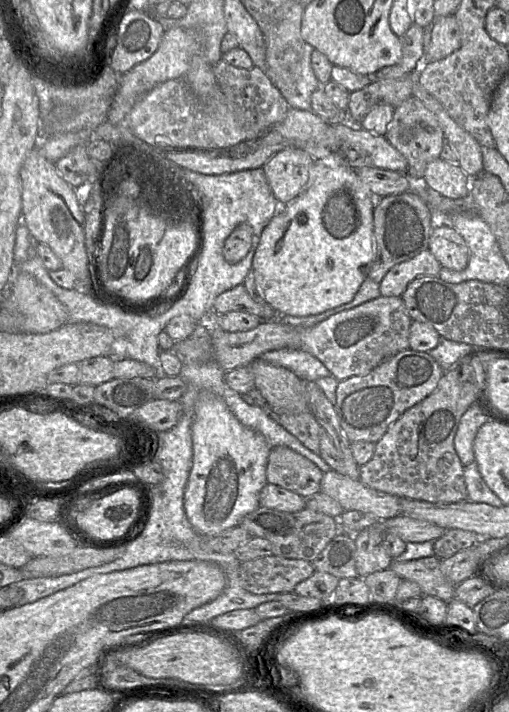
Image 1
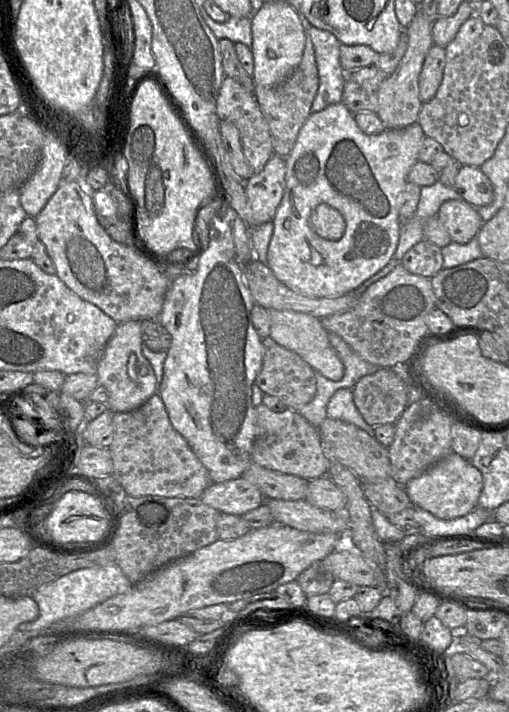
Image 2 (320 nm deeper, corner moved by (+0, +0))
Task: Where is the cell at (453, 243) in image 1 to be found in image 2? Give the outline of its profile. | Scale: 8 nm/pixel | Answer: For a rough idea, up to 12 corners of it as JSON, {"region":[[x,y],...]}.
{"region":[[461,200],[442,203],[436,217],[452,242],[467,244],[484,221]]}

